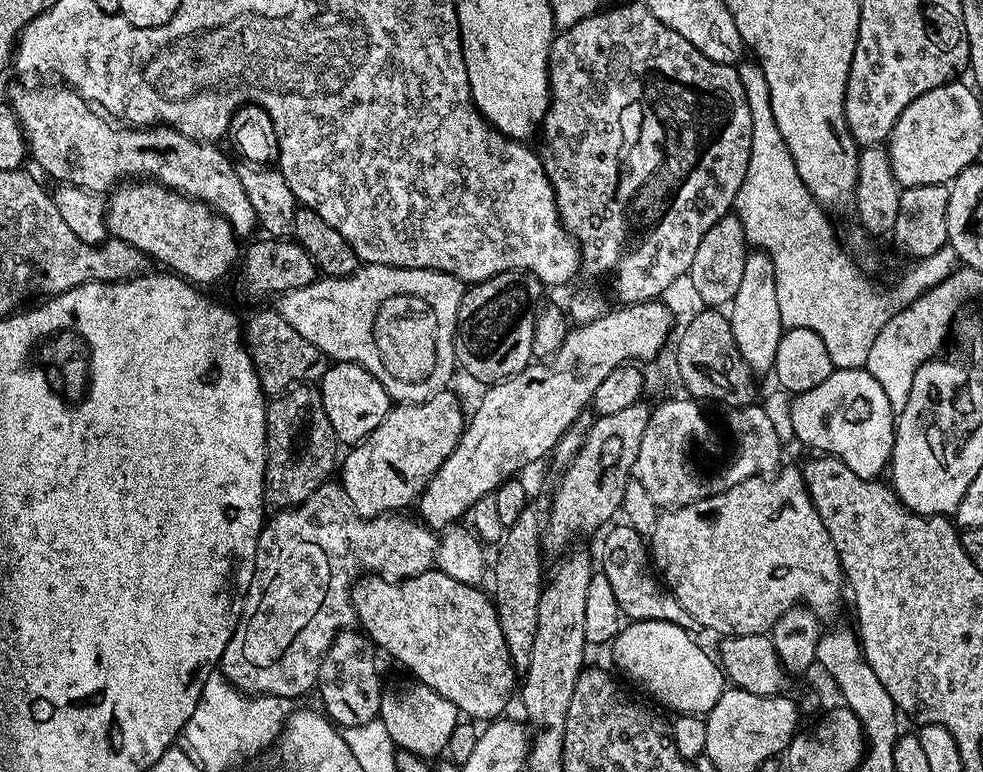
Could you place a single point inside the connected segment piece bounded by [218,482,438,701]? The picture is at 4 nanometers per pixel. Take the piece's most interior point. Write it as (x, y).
(308, 557)

